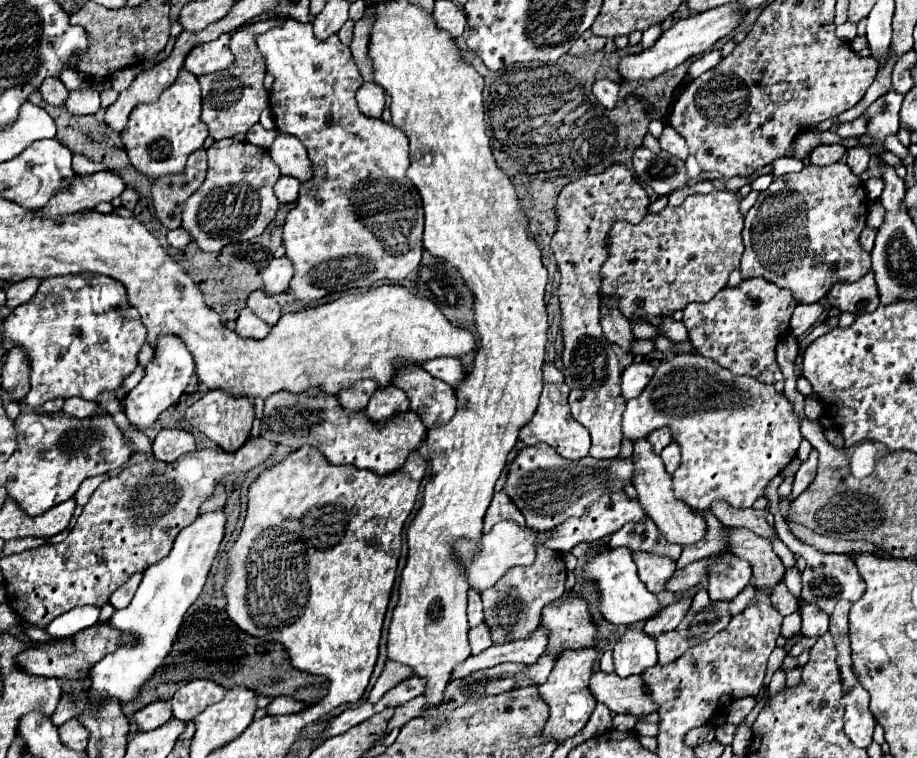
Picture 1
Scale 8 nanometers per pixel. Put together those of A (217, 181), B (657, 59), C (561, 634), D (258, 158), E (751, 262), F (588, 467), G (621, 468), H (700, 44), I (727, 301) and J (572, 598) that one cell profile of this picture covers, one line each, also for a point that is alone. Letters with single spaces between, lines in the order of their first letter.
A D
B H
C J
E
F G
I

